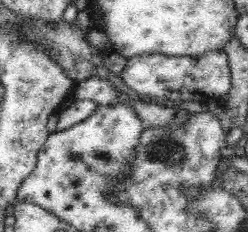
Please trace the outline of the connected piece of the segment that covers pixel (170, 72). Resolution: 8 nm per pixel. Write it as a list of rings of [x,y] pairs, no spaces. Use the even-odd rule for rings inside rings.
[[[225,51],[208,52],[198,57],[134,56],[127,60],[126,69],[120,76],[130,90],[152,99],[206,103],[231,90],[230,62]]]

